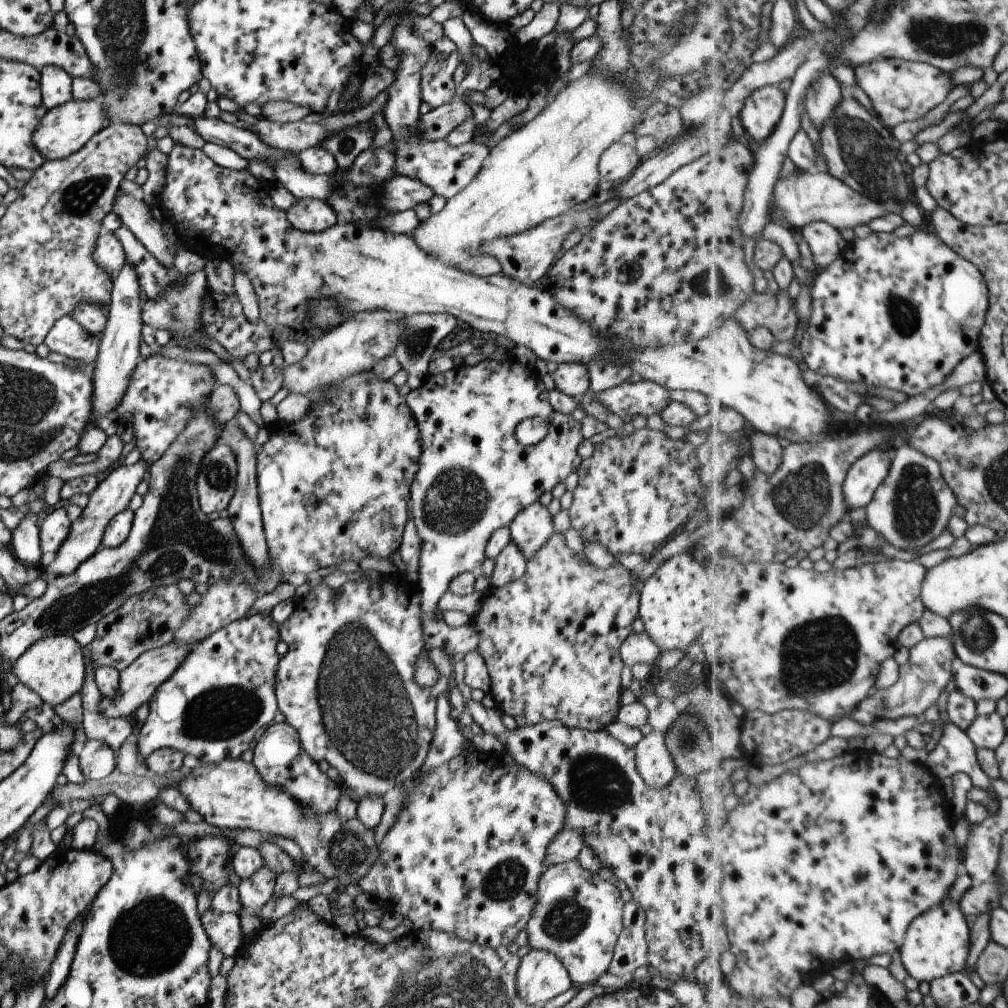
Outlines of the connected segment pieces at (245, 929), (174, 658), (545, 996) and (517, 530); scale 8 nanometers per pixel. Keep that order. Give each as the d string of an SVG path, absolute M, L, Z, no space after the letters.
M267 864L255 870L249 878L240 880L237 890L239 897L239 917L241 934L249 935L255 932L262 924L259 912L264 904L271 899L274 892L276 876Z
M169 642L161 646L161 648L146 650L139 654L127 668L123 668L119 672L115 696L113 698L108 698L107 696L101 696L99 698L97 708L99 708L101 716L105 716L105 718L125 718L135 712L141 704L148 702L156 691L156 688L164 680L167 680L172 675L172 672L175 672L175 668L185 660L189 648L191 648L190 644L175 644L175 642Z
M529 950L517 966L515 990L527 1004L542 1005L571 986L563 964L549 952Z
M539 503L527 506L508 524L509 540L529 560L553 534L553 523L547 509Z

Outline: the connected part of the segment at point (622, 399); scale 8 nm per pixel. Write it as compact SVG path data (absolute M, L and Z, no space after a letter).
M641 379L638 382L624 381L609 390L596 393L604 410L617 414L620 419L630 416L651 416L661 412L670 402L669 391L653 381Z

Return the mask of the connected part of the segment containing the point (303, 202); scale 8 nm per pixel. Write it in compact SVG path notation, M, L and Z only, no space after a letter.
M297 198L285 210L287 222L301 232L323 232L337 221L331 207L323 200Z

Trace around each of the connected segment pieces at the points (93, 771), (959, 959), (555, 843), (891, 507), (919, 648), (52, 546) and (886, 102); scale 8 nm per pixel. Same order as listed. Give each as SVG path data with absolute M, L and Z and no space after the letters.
M88 740L78 755L78 764L85 780L105 778L113 769L116 762L109 746L105 746L101 740Z
M950 899L919 916L909 927L905 944L899 950L904 968L919 984L932 983L948 974L964 972L967 967L972 947L972 929L961 912L960 904Z
M571 828L559 830L545 850L543 870L549 866L575 860L582 848L583 840L577 830L571 830Z
M907 442L893 450L889 476L877 489L873 502L866 506L870 526L897 548L913 550L927 546L948 530L949 522L959 506L956 493L944 478L944 470L938 460Z
M926 638L909 649L910 657L908 662L900 666L901 676L895 686L889 690L877 690L875 694L869 695L867 700L855 712L853 716L848 716L859 722L859 724L873 724L875 720L889 718L889 720L899 720L899 718L911 718L911 716L921 716L929 706L937 704L941 698L943 690L947 688L949 680L955 678L951 672L951 664L957 657L956 645L953 638Z
M65 504L56 505L50 509L38 528L39 548L41 554L54 555L57 548L63 544L71 521L67 518Z
M877 59L865 62L853 68L855 83L873 101L873 111L885 123L887 128L895 128L902 122L913 122L923 118L935 106L947 100L953 90L950 72L945 72L929 63L906 61L901 59Z

